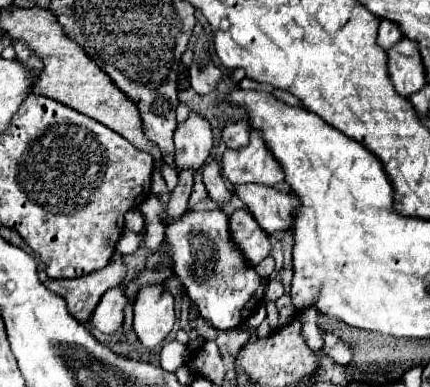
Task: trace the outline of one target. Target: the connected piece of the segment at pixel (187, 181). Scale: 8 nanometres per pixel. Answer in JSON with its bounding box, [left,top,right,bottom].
[165,170,193,218]

